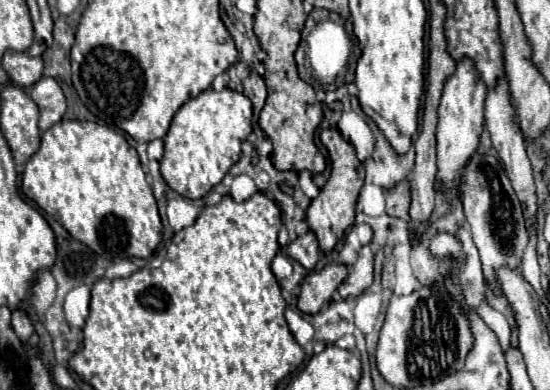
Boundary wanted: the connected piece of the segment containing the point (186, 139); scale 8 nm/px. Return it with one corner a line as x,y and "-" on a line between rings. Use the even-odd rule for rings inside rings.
205,90
187,100
173,116
165,136
165,156
161,160
161,176
177,194
197,200
223,180
227,170
239,160
241,144
251,134
251,100
235,90

